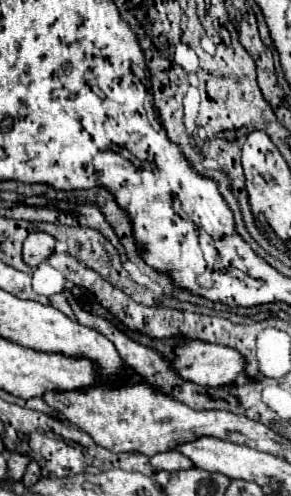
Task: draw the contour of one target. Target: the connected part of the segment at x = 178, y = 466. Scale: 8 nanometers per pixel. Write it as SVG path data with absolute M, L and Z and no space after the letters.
M175 451L175 453L157 453L155 457L151 457L151 465L155 469L163 469L163 471L169 471L169 473L195 467L193 461L189 457L185 457L183 453L179 453L179 451Z

